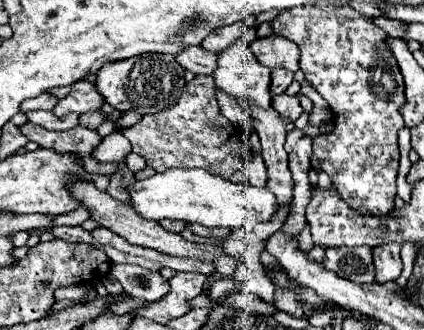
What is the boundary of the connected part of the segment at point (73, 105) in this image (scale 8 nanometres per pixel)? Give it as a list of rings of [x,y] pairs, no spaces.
[[[79,80],[73,84],[73,90],[69,92],[69,96],[65,96],[63,100],[59,100],[59,104],[55,106],[53,114],[55,116],[65,116],[69,112],[75,114],[83,114],[83,112],[95,112],[103,106],[103,96],[97,92],[95,84],[91,84],[89,80]]]

